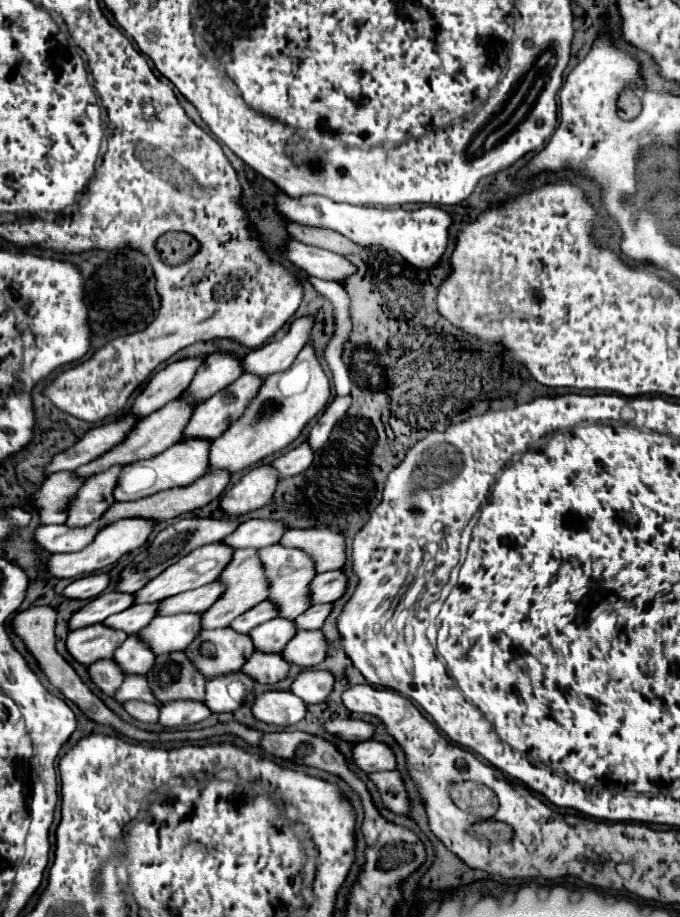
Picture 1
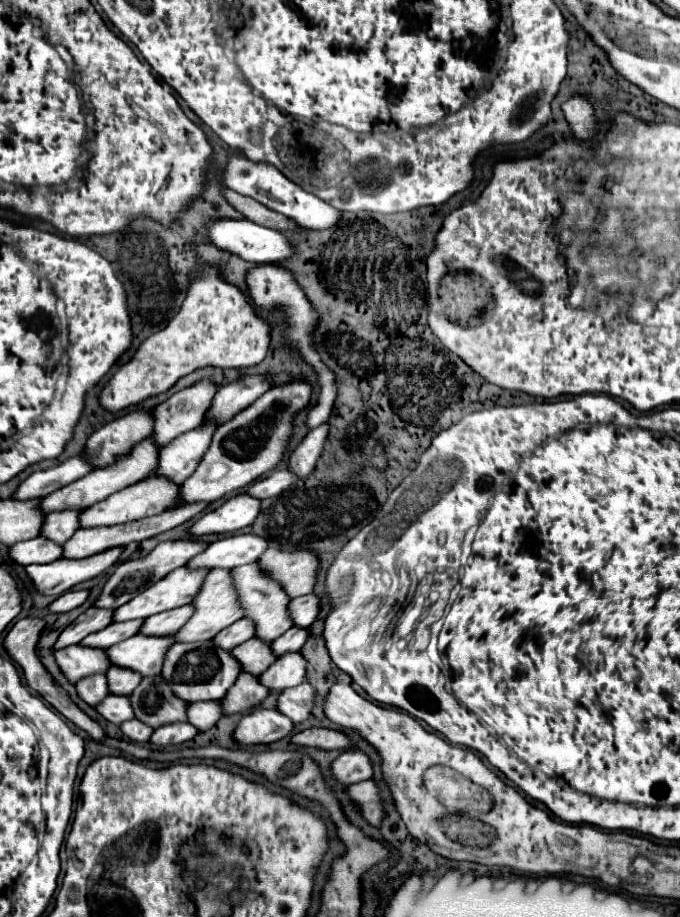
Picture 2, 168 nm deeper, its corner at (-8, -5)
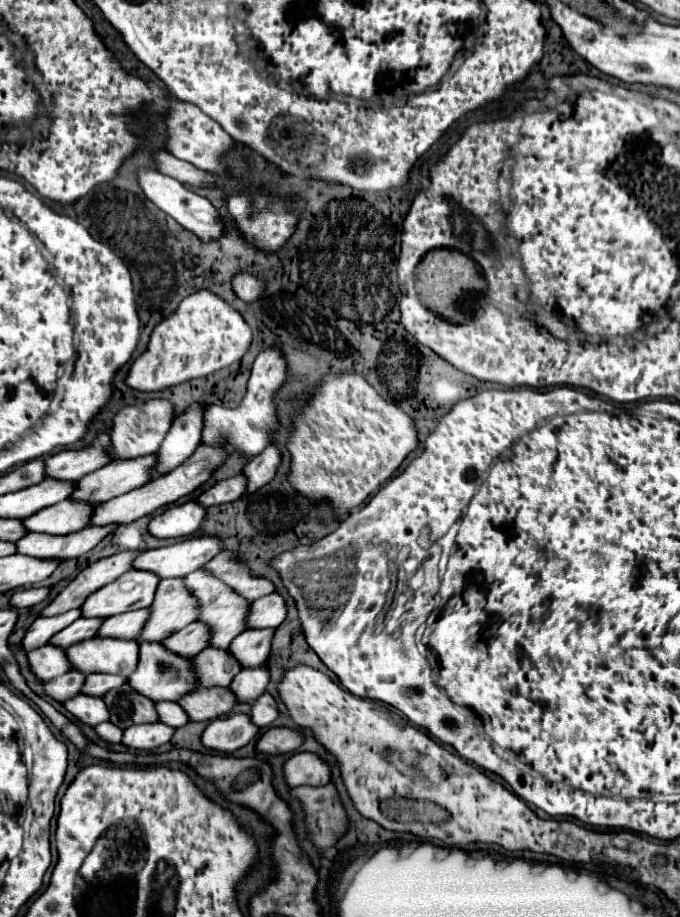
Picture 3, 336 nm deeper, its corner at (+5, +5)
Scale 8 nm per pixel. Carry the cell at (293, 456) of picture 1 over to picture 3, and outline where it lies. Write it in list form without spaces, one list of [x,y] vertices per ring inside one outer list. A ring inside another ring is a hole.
[[[237,474],[233,478],[221,480],[215,486],[207,488],[197,500],[203,506],[209,508],[209,506],[217,506],[217,504],[239,500],[245,494],[245,490],[247,490],[247,478],[245,478],[245,474]]]

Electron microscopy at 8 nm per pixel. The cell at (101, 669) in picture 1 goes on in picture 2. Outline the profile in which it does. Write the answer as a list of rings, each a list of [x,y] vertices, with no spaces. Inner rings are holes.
[[[94,674],[94,676],[88,676],[80,682],[76,682],[76,692],[86,704],[96,706],[100,700],[104,700],[108,696],[106,676],[104,674]]]

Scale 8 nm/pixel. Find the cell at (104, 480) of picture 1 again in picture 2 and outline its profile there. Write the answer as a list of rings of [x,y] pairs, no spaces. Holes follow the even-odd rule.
[[[52,512],[44,518],[40,536],[56,542],[56,544],[64,544],[68,538],[72,538],[72,534],[78,530],[78,514],[80,512]]]

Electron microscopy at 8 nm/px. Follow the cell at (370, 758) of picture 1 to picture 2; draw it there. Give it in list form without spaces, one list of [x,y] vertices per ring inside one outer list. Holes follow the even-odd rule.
[[[342,752],[330,764],[332,778],[344,786],[372,778],[372,764],[362,752]]]

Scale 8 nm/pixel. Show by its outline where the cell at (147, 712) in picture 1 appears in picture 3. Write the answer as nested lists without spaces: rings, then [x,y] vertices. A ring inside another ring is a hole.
[[[103,722],[95,730],[107,742],[121,742],[121,738],[123,738],[123,730],[119,726],[115,726],[113,722]]]

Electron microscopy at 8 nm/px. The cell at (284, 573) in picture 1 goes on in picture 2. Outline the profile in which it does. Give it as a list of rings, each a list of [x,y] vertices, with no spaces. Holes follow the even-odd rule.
[[[246,564],[246,566],[234,568],[232,570],[232,586],[236,588],[236,596],[244,608],[244,618],[254,622],[256,638],[260,638],[264,642],[272,642],[276,636],[280,636],[288,628],[292,628],[292,620],[288,616],[290,598],[284,594],[284,590],[274,580],[268,580],[256,564]]]

